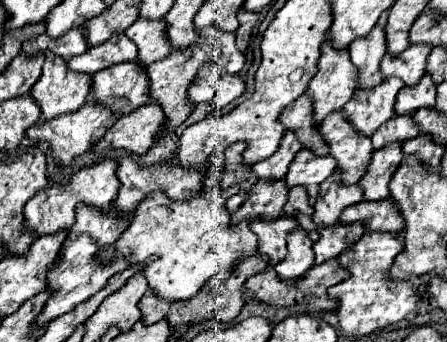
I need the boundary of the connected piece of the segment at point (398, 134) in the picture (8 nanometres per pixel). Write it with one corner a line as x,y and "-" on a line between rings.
402,114
402,116
394,116
386,124
382,124
382,128
378,128
378,132
374,132
374,136
370,140
372,140
374,148
382,148
388,142
414,138
418,134
420,132
418,132
418,128
414,128
414,120
410,120
410,114

